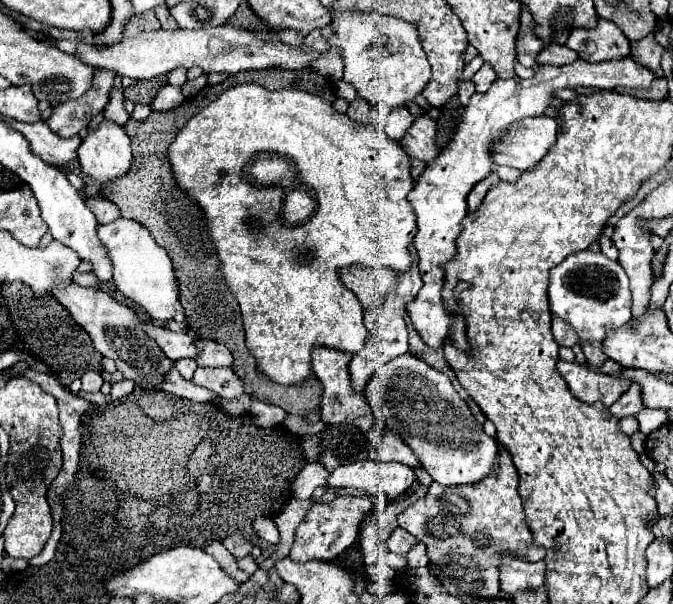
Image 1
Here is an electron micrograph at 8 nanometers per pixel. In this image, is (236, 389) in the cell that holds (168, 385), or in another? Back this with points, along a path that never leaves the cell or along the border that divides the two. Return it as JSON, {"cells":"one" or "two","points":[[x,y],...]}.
{"cells":"two","points":[[191,380],[194,384],[197,384],[198,386],[203,386],[205,389],[211,390],[214,394],[217,394],[218,398]]}

